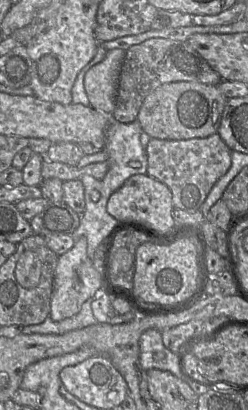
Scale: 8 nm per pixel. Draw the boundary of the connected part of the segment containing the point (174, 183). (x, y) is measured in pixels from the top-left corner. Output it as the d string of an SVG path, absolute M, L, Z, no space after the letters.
M217 133L188 140L151 138L146 154L146 174L171 190L174 208L186 211L200 210L213 186L231 167L231 150Z

